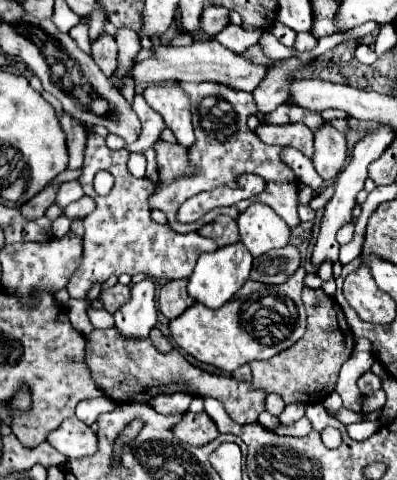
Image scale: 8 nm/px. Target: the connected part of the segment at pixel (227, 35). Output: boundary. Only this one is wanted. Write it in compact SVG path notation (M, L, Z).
M229 24L227 28L223 28L223 30L215 36L215 40L217 40L219 44L223 44L225 48L237 52L237 54L243 54L249 46L253 46L253 44L259 42L261 34L263 34L263 30L255 30L255 32L253 32L253 30L243 30L243 28L235 26L235 24Z

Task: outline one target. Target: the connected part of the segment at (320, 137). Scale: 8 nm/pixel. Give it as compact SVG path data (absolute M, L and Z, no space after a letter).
M323 124L315 132L315 170L323 180L333 180L347 158L345 134L335 130L331 124Z

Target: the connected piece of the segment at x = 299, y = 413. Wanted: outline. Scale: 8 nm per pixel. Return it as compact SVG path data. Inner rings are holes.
M287 404L279 416L281 424L293 424L305 416L305 404Z

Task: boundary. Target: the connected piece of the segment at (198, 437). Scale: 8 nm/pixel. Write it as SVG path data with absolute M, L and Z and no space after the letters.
M187 412L183 416L183 420L173 428L175 436L191 446L201 446L201 444L207 444L211 440L215 440L219 436L219 430L217 430L217 424L205 414L191 414Z

